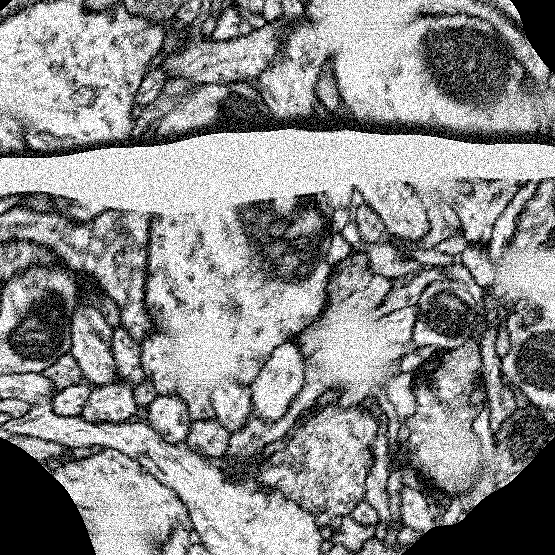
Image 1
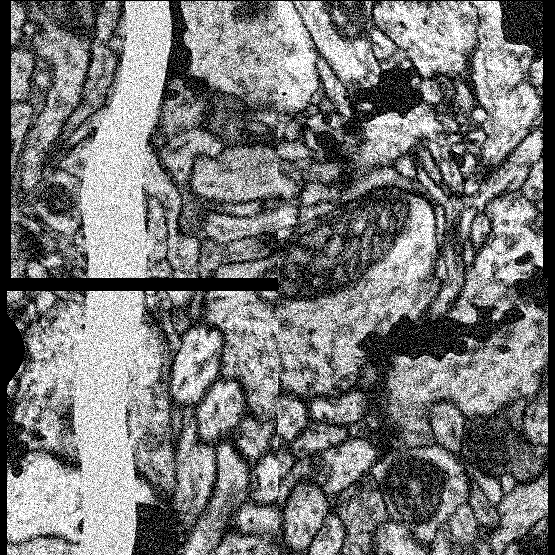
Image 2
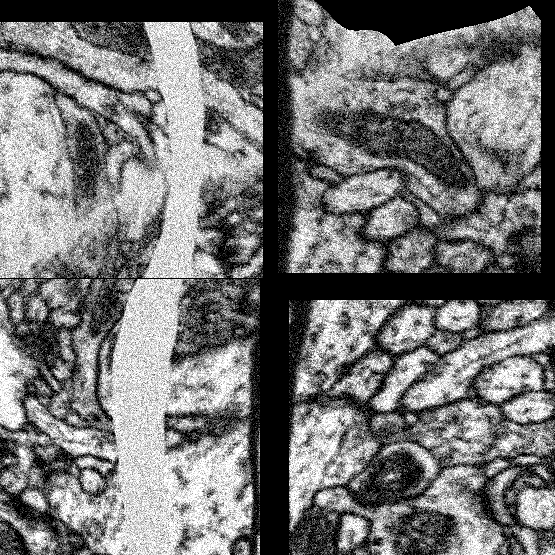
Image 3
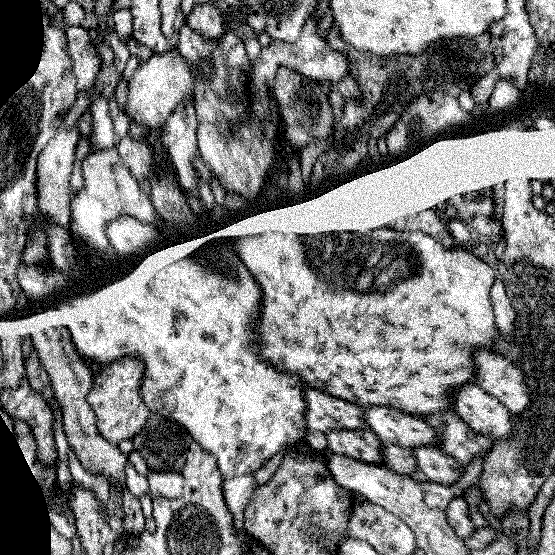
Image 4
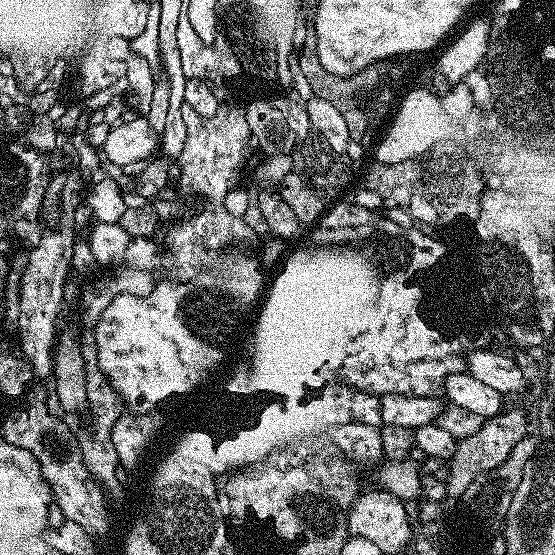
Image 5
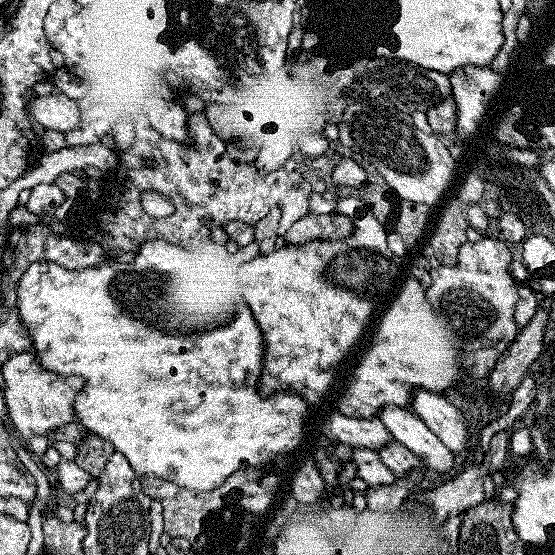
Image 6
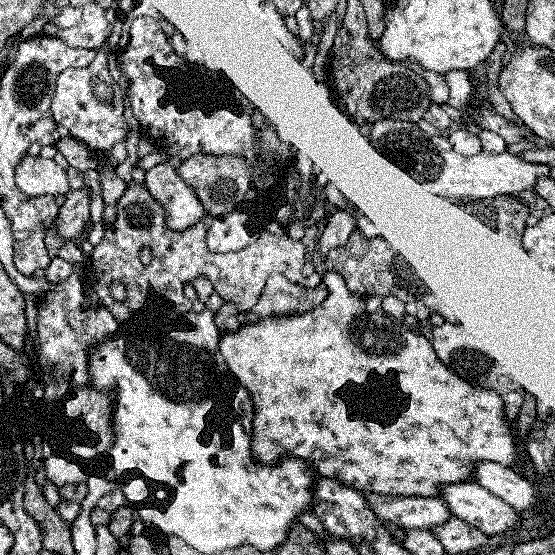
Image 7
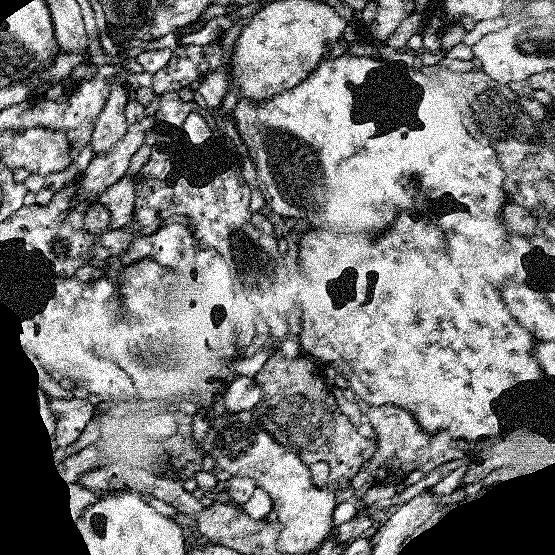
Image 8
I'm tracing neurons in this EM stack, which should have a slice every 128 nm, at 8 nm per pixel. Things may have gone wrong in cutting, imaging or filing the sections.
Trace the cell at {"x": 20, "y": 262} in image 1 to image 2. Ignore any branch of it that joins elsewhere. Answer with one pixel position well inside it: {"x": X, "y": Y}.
{"x": 483, "y": 511}

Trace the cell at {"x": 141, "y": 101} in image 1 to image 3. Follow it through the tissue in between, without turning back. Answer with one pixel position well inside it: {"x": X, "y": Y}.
{"x": 92, "y": 480}

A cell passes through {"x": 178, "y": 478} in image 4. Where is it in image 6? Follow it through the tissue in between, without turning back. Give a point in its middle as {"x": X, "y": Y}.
{"x": 73, "y": 478}

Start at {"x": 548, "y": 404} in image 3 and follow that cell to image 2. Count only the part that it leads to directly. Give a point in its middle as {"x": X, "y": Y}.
{"x": 326, "y": 547}

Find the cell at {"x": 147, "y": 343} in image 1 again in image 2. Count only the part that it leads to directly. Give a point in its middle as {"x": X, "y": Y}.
{"x": 285, "y": 417}

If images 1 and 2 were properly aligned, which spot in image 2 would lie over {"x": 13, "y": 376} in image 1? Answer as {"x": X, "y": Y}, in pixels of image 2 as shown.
{"x": 392, "y": 543}

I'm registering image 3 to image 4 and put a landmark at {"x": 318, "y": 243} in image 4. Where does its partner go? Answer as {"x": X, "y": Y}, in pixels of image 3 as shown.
{"x": 248, "y": 307}

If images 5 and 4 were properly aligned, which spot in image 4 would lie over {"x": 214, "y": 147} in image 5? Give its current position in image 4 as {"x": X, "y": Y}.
{"x": 235, "y": 118}

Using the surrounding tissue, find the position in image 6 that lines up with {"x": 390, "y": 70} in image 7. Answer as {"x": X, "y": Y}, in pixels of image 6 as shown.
{"x": 382, "y": 56}

